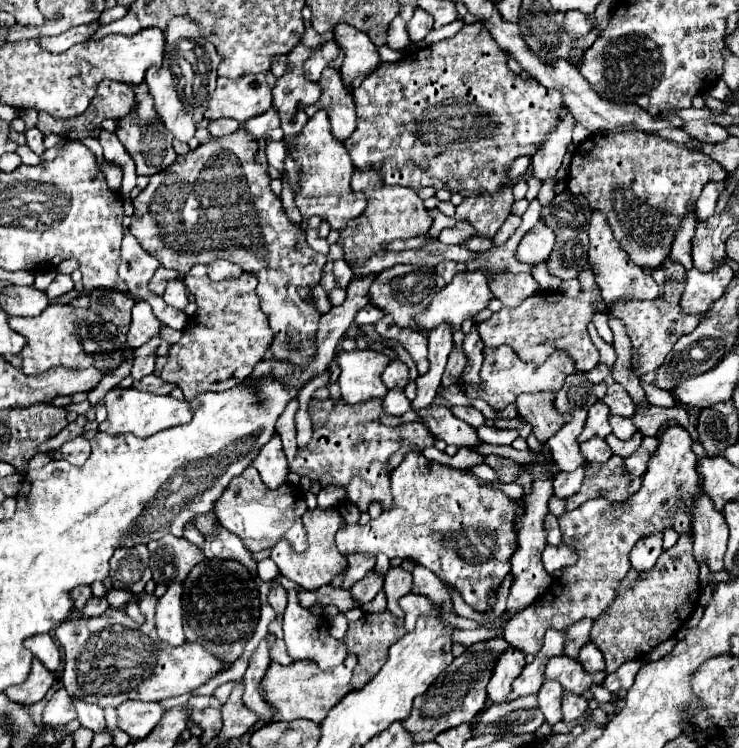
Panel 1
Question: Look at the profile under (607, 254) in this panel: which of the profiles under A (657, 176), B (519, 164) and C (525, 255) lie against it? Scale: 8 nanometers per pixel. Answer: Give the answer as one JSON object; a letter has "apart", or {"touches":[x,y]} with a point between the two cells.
{"A":{"touches":[618,241]},"B":"apart","C":"apart"}

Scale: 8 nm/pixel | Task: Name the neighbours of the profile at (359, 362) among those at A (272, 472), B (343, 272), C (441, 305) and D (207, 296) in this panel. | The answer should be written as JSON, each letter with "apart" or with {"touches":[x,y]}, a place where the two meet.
{"A":"apart","B":"apart","C":"apart","D":"apart"}

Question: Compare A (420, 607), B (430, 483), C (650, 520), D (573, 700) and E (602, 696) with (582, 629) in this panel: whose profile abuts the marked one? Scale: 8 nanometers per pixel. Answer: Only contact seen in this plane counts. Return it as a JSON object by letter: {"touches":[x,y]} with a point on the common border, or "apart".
{"A":"apart","B":"apart","C":{"touches":[578,621]},"D":"apart","E":"apart"}

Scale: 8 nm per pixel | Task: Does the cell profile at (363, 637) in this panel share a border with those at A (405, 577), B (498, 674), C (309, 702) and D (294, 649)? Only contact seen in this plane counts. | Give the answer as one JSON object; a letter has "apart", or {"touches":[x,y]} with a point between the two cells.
{"A":{"touches":[393,613]},"B":"apart","C":{"touches":[353,668]},"D":{"touches":[346,645]}}

